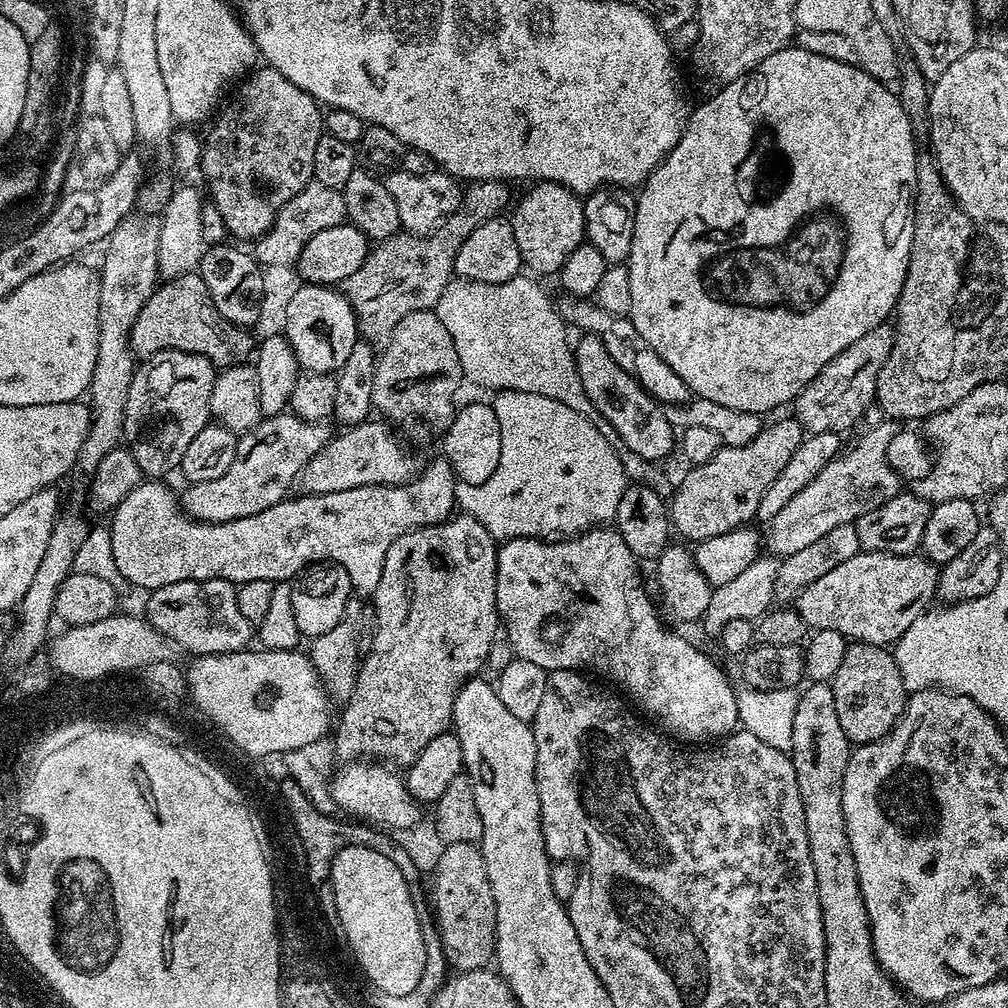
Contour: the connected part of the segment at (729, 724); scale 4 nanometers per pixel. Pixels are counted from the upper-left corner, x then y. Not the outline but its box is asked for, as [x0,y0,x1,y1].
[496,526,740,742]

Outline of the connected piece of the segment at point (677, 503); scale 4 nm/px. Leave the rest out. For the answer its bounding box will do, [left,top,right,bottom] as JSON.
[670,419,805,542]

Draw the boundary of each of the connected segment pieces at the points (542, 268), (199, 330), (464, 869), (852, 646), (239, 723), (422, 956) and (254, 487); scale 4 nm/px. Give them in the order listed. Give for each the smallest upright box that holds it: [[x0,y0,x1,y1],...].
[[510,182,585,274],[131,274,240,366],[430,844,496,973],[830,642,906,745],[186,650,328,758],[330,845,426,996],[182,414,322,524]]

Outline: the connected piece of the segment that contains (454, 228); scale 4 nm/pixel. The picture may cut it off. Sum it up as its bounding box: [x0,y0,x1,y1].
[342,180,509,346]

